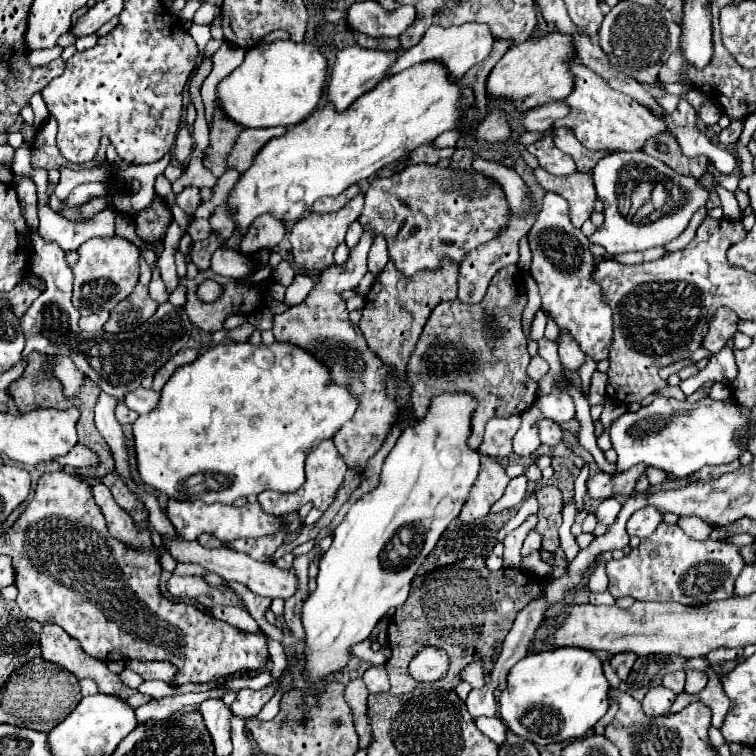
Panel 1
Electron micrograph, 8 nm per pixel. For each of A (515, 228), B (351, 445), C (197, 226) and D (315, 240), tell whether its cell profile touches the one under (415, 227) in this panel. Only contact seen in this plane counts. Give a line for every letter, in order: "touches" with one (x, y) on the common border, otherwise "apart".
A: touches (487, 242)
B: touches (369, 234)
C: apart
D: touches (362, 208)

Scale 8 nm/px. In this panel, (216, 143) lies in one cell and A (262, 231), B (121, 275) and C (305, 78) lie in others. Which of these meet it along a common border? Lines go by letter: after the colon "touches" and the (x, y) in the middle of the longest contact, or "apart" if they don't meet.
A: apart
B: apart
C: touches (227, 117)

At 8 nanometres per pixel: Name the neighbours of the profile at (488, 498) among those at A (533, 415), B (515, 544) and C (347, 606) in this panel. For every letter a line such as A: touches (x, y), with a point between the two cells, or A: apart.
A: apart
B: apart
C: touches (471, 486)

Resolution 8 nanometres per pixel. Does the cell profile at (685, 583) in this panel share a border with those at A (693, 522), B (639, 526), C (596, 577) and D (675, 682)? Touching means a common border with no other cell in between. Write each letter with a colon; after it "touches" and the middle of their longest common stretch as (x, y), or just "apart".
A: touches (690, 536)
B: touches (652, 533)
C: touches (606, 573)
D: apart

